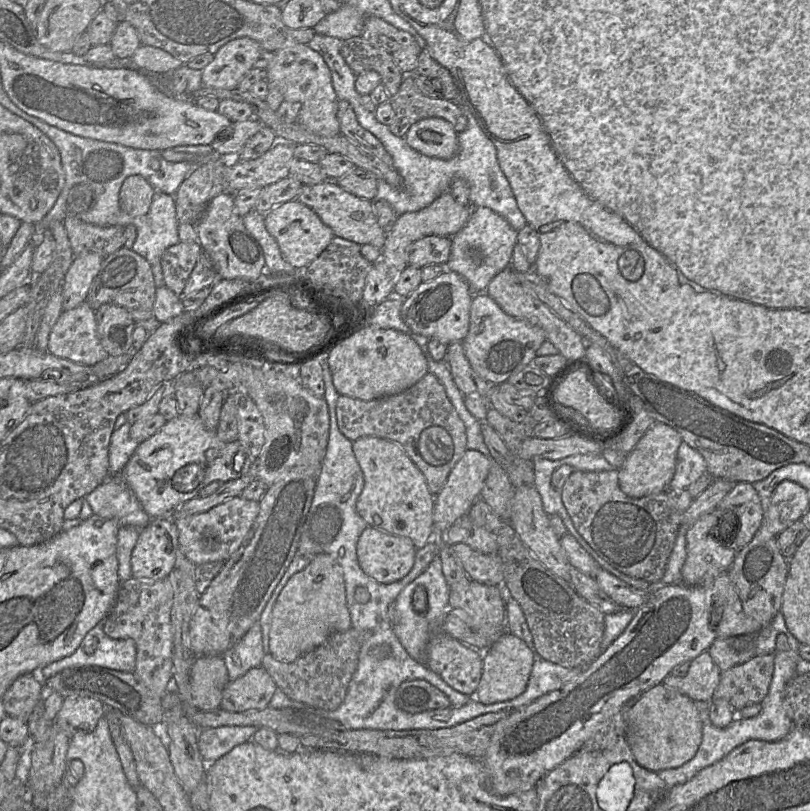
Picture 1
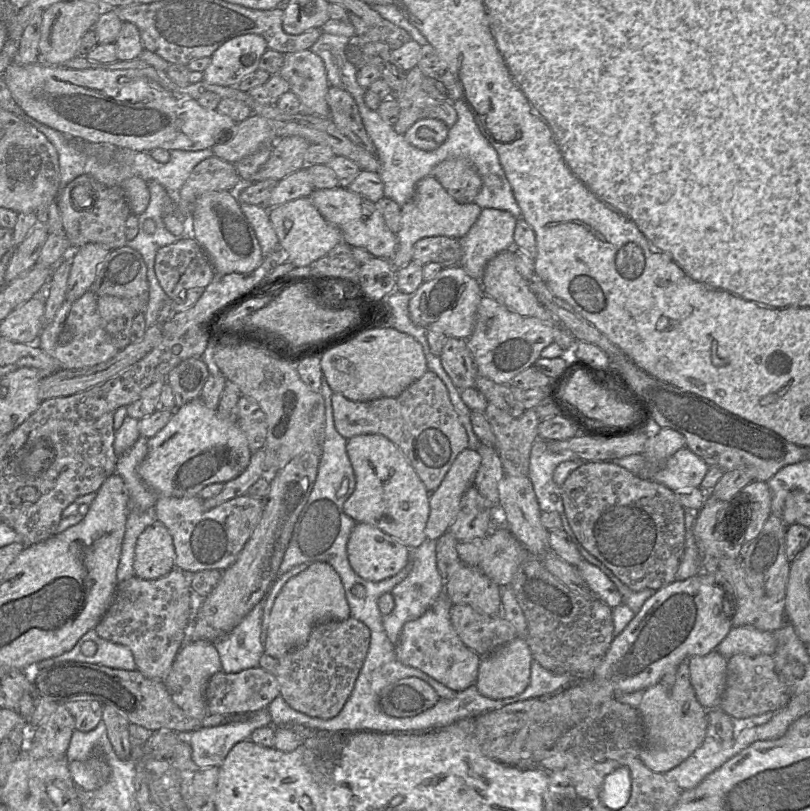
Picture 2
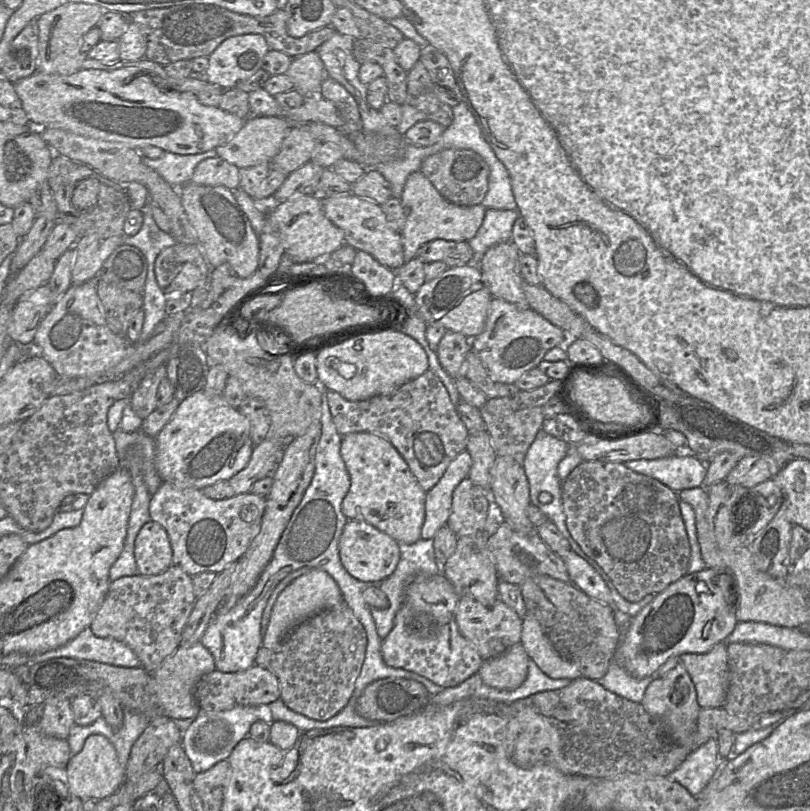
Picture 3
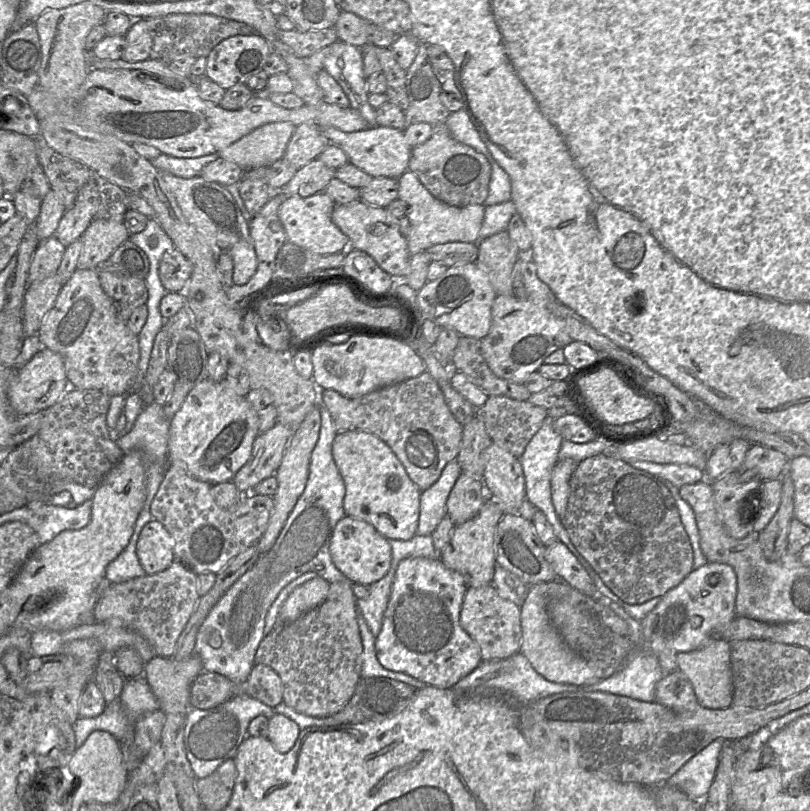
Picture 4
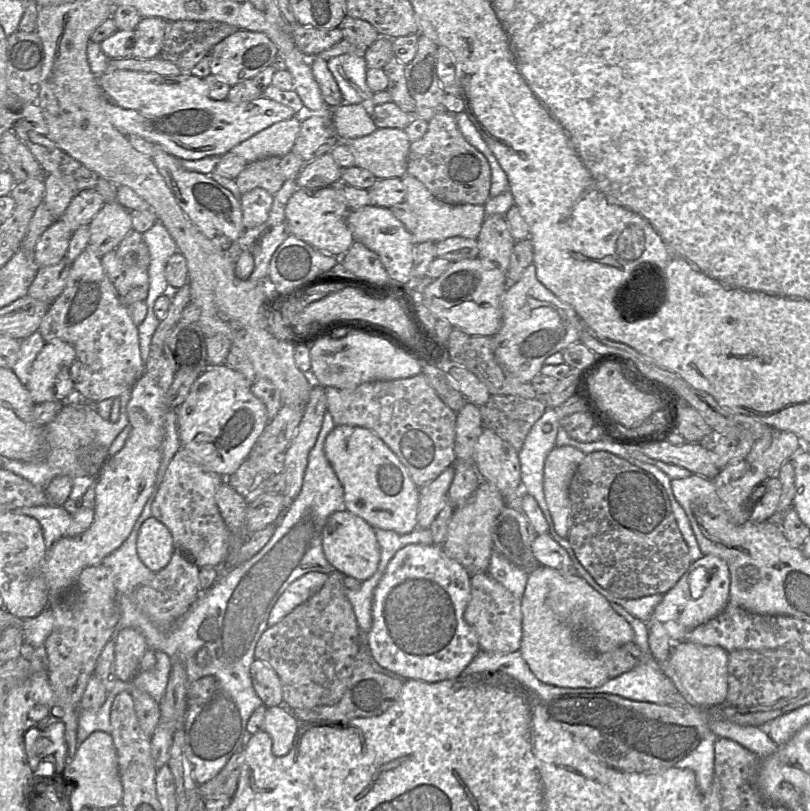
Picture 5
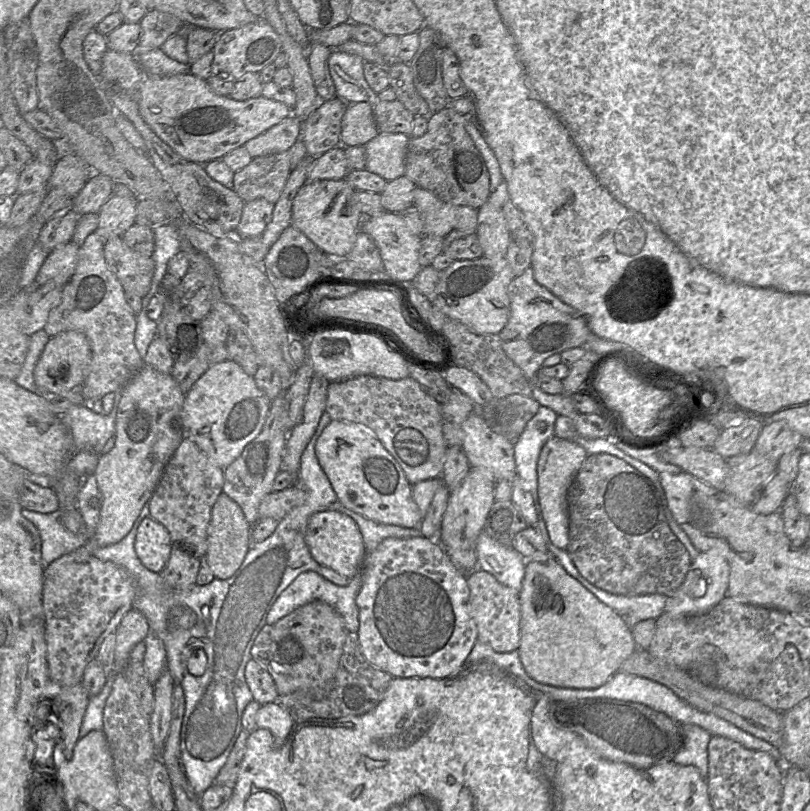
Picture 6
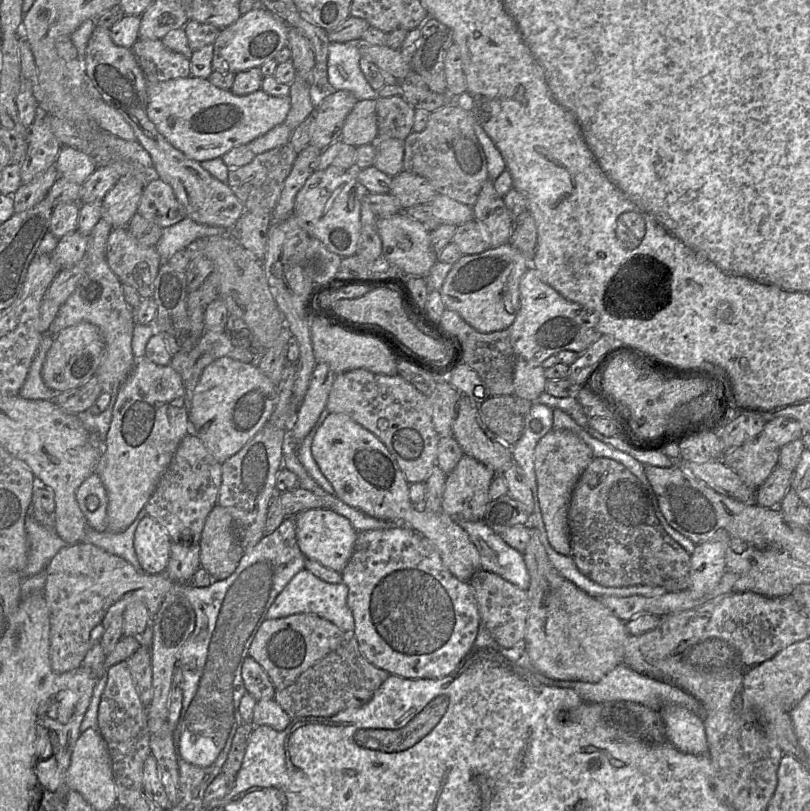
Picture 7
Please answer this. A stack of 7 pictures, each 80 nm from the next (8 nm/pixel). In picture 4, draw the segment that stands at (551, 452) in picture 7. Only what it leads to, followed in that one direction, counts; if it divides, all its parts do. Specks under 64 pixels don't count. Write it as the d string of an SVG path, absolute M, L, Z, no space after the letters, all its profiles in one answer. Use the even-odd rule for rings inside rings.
M572 458L558 460L551 474L551 500L558 517L563 520L570 494L570 479L578 463Z

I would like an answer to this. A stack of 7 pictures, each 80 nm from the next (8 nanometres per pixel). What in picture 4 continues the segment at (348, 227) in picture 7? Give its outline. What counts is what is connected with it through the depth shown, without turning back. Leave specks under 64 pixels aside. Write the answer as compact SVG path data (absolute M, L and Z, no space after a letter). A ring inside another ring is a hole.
M326 192L308 197L300 195L287 197L278 210L279 221L287 240L320 255L345 252L350 246L350 240L332 221L335 206L336 203Z

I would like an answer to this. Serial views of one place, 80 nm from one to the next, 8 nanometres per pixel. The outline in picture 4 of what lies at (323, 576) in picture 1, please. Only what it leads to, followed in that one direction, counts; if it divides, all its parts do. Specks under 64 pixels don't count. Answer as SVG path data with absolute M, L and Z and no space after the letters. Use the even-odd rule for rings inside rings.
M321 576L298 586L288 596L279 612L279 624L291 623L319 606L327 597L329 582Z

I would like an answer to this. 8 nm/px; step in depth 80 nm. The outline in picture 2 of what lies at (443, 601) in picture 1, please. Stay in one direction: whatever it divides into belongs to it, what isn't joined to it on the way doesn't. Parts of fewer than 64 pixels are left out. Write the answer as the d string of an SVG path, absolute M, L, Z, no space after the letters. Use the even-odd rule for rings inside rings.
M426 539L418 547L410 549L411 569L407 576L391 591L394 598L393 610L382 616L384 630L389 640L396 644L405 623L422 616L445 591L445 580L436 563L436 541Z

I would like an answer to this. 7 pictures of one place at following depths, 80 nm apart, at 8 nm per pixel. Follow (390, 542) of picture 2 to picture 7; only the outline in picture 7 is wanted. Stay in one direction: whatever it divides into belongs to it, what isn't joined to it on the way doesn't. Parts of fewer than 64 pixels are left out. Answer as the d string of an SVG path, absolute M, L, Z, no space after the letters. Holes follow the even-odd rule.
M321 508L307 509L294 517L297 543L306 558L314 559L324 567L341 573L353 553L358 534L351 522L333 510Z

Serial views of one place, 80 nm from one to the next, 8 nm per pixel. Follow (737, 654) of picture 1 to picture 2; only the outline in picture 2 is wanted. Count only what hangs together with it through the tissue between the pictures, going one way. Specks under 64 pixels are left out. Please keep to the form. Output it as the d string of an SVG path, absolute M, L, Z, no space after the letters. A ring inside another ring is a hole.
M752 626L733 627L714 650L725 658L736 654L773 655L776 640L770 631L762 631Z

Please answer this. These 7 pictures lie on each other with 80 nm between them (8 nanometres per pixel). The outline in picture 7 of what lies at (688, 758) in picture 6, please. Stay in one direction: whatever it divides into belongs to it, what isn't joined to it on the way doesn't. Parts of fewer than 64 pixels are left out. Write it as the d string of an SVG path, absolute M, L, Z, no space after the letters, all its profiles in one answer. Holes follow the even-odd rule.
M668 705L658 711L664 722L668 742L683 753L702 755L708 752L708 742L702 719L685 707Z

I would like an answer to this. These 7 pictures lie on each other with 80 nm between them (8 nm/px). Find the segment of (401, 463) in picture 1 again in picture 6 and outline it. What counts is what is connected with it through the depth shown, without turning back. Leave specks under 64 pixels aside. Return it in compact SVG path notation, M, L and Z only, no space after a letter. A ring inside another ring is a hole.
M331 420L315 444L315 454L342 506L381 524L420 526L424 516L413 500L412 485L371 429L363 424Z

